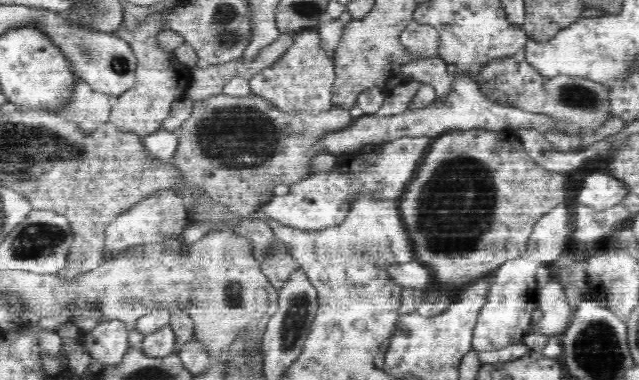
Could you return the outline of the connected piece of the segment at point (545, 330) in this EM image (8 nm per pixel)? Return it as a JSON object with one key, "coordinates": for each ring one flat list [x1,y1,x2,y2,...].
{"coordinates":[[552,279,544,287,537,289,538,308,543,316,531,325,531,334,545,337,561,337,570,324,574,310,567,304,563,284]]}

